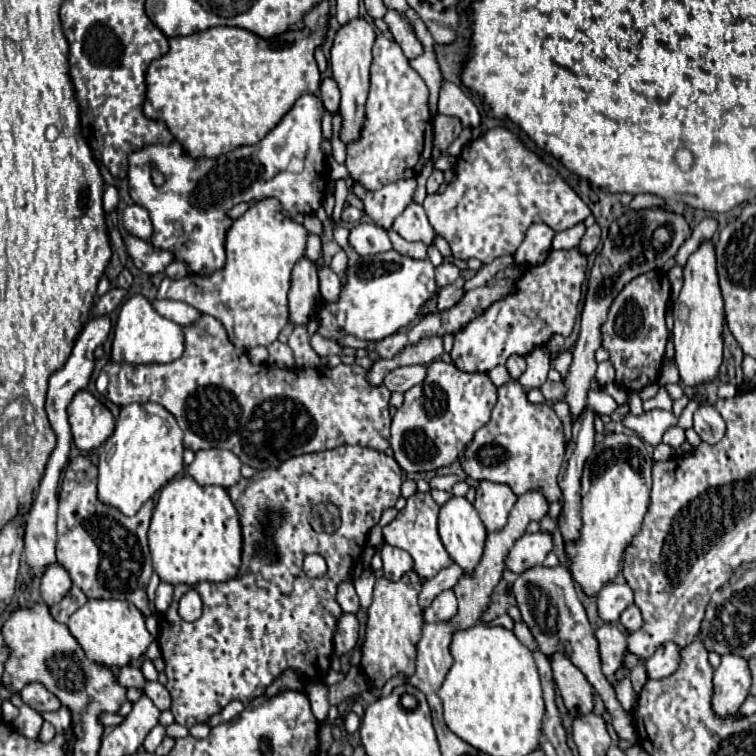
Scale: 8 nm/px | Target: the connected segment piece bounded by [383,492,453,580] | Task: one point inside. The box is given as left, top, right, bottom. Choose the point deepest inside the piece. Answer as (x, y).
(415, 529)

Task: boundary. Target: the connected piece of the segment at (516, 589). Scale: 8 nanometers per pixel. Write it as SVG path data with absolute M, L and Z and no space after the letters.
M533 566L533 568L529 568L517 576L517 580L513 582L513 594L517 598L517 608L521 610L523 622L529 624L533 636L539 642L541 652L549 658L553 652L565 652L569 656L569 660L573 660L573 664L577 664L577 668L581 668L585 678L601 694L605 708L613 718L611 724L621 738L619 740L621 748L627 750L629 746L633 746L637 742L633 716L623 712L621 704L615 698L615 690L611 688L609 680L601 672L601 660L597 656L597 640L595 640L593 630L589 626L585 608L583 608L581 600L577 598L575 584L573 584L573 578L569 576L569 570L565 566L553 566L553 568Z

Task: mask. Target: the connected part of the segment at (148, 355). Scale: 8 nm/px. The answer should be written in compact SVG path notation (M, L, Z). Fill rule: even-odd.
M135 294L121 306L117 324L115 324L115 336L113 336L113 348L111 348L111 360L119 364L139 366L139 364L167 364L181 356L183 352L183 332L181 326L173 320L167 320L165 316L157 314L151 302Z

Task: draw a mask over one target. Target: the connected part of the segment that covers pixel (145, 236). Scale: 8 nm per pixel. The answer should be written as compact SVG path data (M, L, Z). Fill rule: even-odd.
M131 204L125 208L123 226L131 236L137 236L141 240L149 240L153 234L153 224L149 220L149 214L145 212L145 208L141 208L137 204Z

